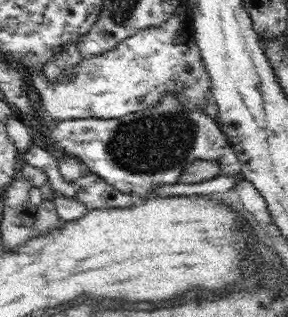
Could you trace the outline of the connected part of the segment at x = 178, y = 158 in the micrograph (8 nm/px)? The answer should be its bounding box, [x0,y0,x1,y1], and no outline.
[46,91,241,196]

